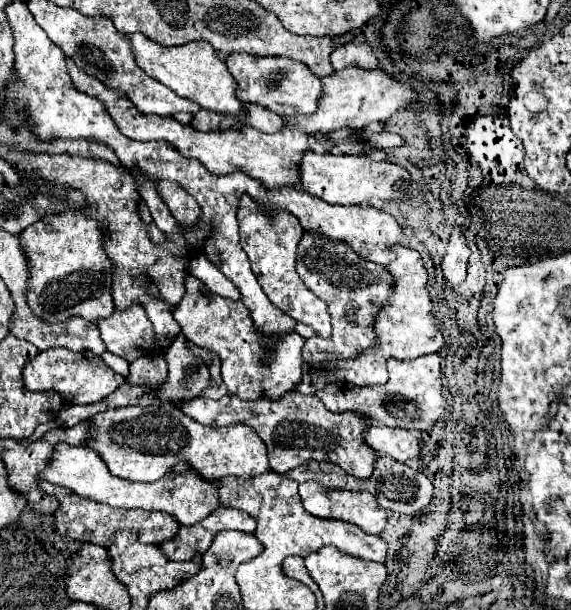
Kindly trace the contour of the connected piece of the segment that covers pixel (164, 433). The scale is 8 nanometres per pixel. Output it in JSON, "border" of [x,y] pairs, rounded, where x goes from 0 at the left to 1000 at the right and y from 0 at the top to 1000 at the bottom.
{"border":[[[305,664],[193,670],[165,680],[158,693],[165,700],[165,723],[154,733],[172,739],[189,769],[214,785],[277,789],[315,756],[326,756],[361,789],[378,789],[396,779],[448,782],[473,772],[466,730],[434,697],[361,700]]]}

